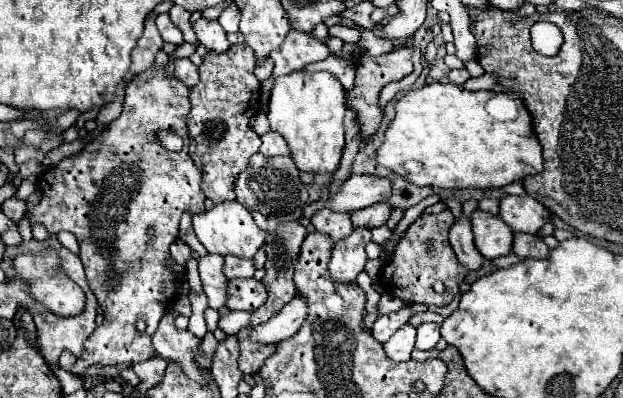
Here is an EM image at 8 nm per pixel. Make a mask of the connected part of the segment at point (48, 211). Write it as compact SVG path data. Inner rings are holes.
M151 66L149 70L137 74L137 76L125 86L125 98L123 98L123 112L121 112L121 116L119 116L105 132L101 132L93 142L89 142L77 156L63 158L53 170L47 170L47 172L43 174L43 178L41 178L41 184L39 184L39 186L41 186L41 192L43 192L41 202L39 202L39 206L37 206L35 210L27 212L27 216L31 218L31 222L41 222L41 224L49 230L49 234L61 232L61 230L67 230L67 232L75 234L75 238L77 238L77 242L79 242L79 248L81 248L81 250L79 250L79 258L83 260L89 288L91 288L91 292L95 294L95 298L97 298L97 302L99 302L99 306L103 308L103 314L105 314L103 326L99 326L99 328L87 338L87 342L85 342L85 352L79 356L79 360L77 360L75 366L71 368L73 374L83 374L83 370L85 370L87 366L91 366L91 364L103 364L103 366L107 366L107 364L134 364L142 360L147 360L147 358L151 358L151 356L155 354L155 348L151 346L151 334L157 330L157 324L159 324L161 316L167 312L167 308L169 308L173 296L177 294L177 274L167 266L167 258L171 256L171 254L169 254L169 244L177 240L177 234L179 234L179 218L181 218L183 212L201 214L201 212L205 210L205 208L203 208L205 194L203 194L203 190L201 190L201 170L193 164L193 160L189 158L189 152L187 152L187 148L189 148L189 132L187 132L187 124L185 124L187 114L189 114L189 88L183 86L183 82L181 82L175 74L167 74L167 68L155 68L155 66ZM159 128L171 130L171 132L175 132L177 136L181 136L183 142L185 142L183 148L181 148L179 152L169 152L169 150L165 150L165 148L161 146L161 142L159 142L159 136L157 136L157 130L159 130ZM139 320L145 320L145 324L147 324L147 330L145 330L145 332L139 332L139 330L135 328L135 324L137 324Z

